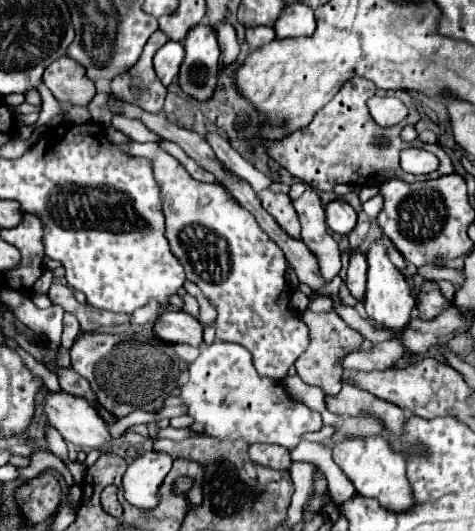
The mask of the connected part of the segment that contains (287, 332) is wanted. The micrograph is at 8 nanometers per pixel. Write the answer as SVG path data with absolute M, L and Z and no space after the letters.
M129 141L125 145L133 157L153 159L153 173L161 183L165 201L167 239L171 251L193 281L217 309L217 339L243 345L253 355L253 365L261 375L285 379L287 369L309 347L309 327L289 311L289 287L285 281L287 261L283 251L261 231L249 211L245 211L223 187L199 183L155 143Z

